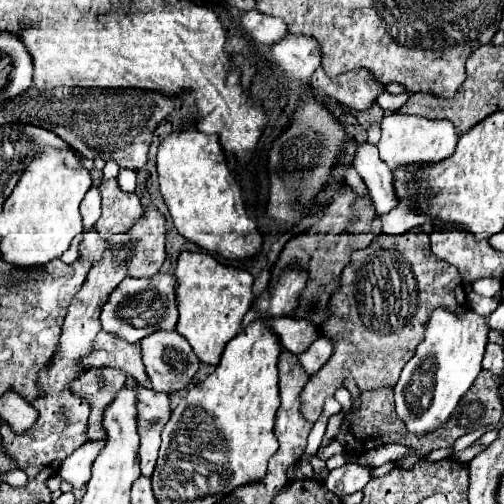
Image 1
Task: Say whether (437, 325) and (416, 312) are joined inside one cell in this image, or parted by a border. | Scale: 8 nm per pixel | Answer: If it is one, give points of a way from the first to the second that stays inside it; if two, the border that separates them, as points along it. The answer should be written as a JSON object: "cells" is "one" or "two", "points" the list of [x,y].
{"cells":"two","points":[[413,357],[416,353],[416,348],[424,339],[430,316],[439,307],[448,309],[452,314],[457,315],[462,314],[464,310],[468,310]]}

